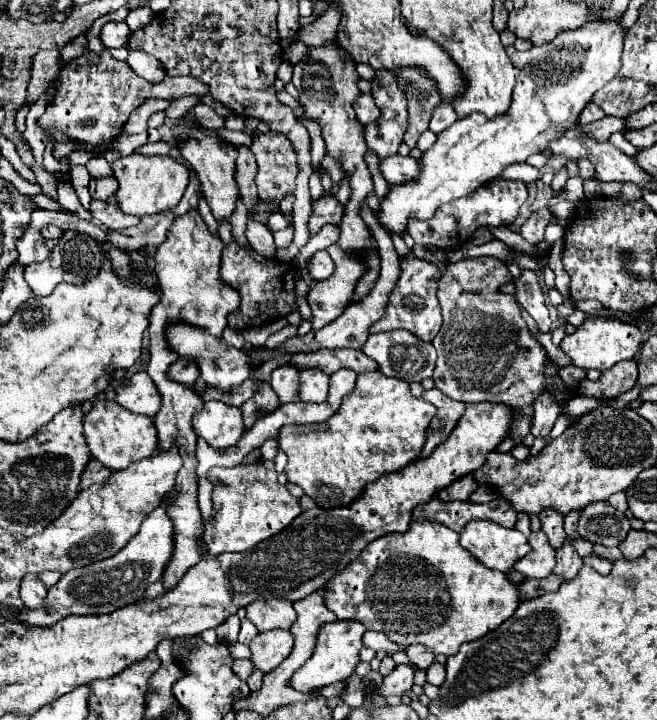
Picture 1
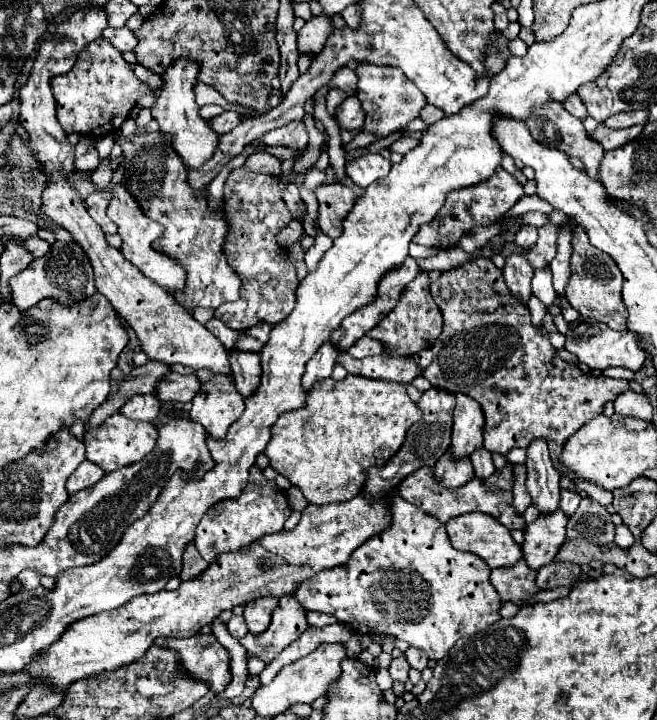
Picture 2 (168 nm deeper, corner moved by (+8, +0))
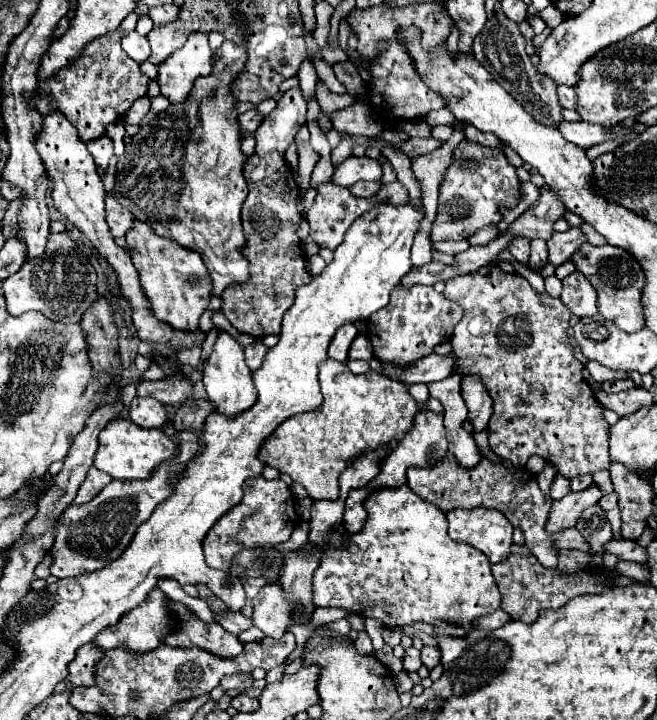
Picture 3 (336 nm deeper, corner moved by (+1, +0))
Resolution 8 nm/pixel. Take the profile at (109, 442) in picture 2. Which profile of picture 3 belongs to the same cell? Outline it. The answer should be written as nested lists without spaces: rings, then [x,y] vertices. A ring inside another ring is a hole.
[[[113,420],[99,434],[99,450],[95,454],[95,468],[107,472],[115,480],[147,480],[153,470],[171,458],[175,444],[163,430],[139,428],[129,420]]]

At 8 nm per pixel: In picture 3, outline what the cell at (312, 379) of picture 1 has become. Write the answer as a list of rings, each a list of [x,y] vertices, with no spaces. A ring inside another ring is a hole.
[[[343,324],[341,328],[337,328],[337,334],[329,344],[329,358],[345,362],[349,346],[351,346],[355,336],[357,336],[357,328],[353,324]]]

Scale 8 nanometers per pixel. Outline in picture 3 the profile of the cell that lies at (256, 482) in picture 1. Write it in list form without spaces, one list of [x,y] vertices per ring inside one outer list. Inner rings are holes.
[[[263,476],[249,478],[245,480],[245,496],[241,504],[231,508],[209,530],[209,536],[203,542],[205,560],[211,568],[229,572],[233,556],[241,552],[241,548],[273,548],[273,544],[287,542],[297,520],[295,498],[283,480],[265,480]]]

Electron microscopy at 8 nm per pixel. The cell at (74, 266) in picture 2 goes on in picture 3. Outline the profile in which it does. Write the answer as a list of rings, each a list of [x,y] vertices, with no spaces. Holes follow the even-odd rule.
[[[65,250],[45,254],[37,260],[27,260],[19,272],[5,280],[3,296],[11,316],[21,316],[27,310],[37,310],[53,322],[79,324],[85,310],[97,300],[95,282],[97,274],[89,256],[81,256],[77,250]]]

